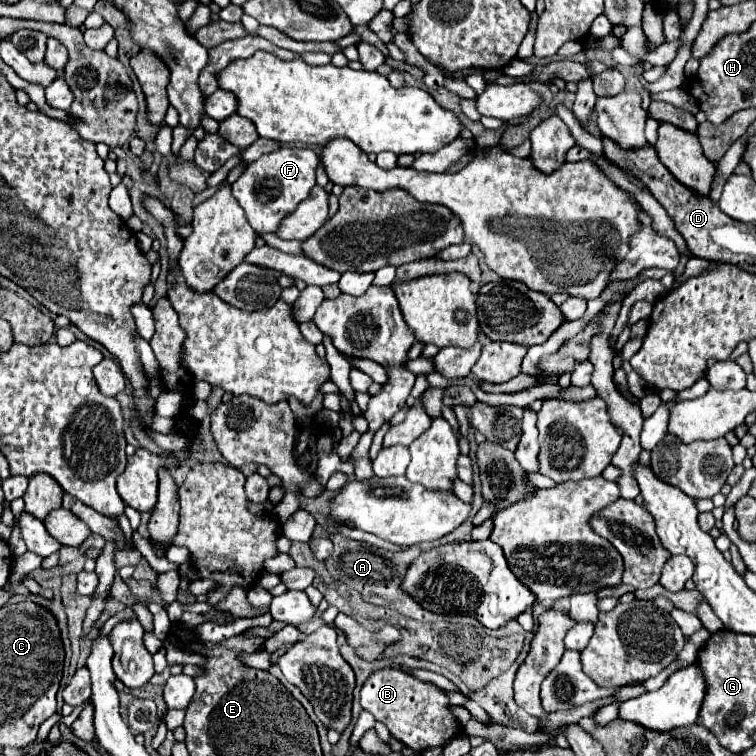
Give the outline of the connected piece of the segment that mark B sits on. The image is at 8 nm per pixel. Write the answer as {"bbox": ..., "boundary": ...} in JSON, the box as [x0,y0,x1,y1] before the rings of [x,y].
{"bbox":[359,668,463,752],"boundary":[[[381,668],[371,672],[371,676],[361,686],[359,698],[361,706],[371,712],[379,722],[383,722],[397,740],[417,752],[423,752],[431,746],[443,746],[447,740],[463,732],[461,724],[447,710],[449,700],[437,686],[421,682],[415,676],[399,670]]]}

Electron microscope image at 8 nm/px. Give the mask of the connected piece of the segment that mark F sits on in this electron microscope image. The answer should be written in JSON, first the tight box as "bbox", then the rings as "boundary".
{"bbox":[233,148,319,234],"boundary":[[[279,148],[277,152],[263,154],[245,168],[241,178],[233,184],[233,192],[257,234],[277,232],[281,220],[309,196],[315,186],[317,164],[319,156],[311,148]]]}

